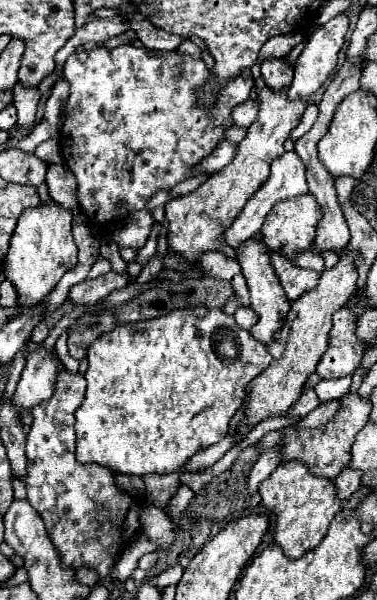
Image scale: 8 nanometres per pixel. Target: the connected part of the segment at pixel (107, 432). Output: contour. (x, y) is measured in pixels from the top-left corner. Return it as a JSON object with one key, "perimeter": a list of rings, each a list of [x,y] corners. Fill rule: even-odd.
{"perimeter":[[[183,308],[183,310],[173,310],[165,316],[153,318],[153,320],[145,320],[145,322],[135,322],[135,324],[125,324],[125,326],[117,326],[113,332],[99,336],[91,346],[89,346],[89,354],[87,354],[87,396],[83,400],[83,404],[77,408],[77,460],[81,464],[101,464],[107,466],[109,470],[113,470],[115,474],[129,474],[129,476],[147,476],[147,474],[171,474],[171,472],[181,472],[183,466],[189,462],[189,458],[199,452],[205,450],[213,444],[217,444],[219,440],[223,440],[229,432],[229,422],[235,416],[235,412],[243,406],[243,400],[247,396],[247,386],[249,382],[259,376],[269,364],[271,364],[271,356],[265,348],[265,344],[257,342],[247,330],[239,328],[233,316],[227,316],[225,312],[219,310],[209,310],[209,308]],[[227,340],[233,342],[233,354],[229,356],[227,352],[221,350],[221,344],[225,344]]]}

